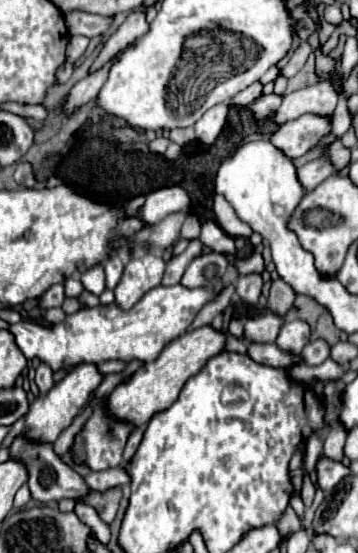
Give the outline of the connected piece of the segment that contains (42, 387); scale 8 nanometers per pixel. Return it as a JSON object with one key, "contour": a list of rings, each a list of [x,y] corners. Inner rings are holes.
{"contour":[[[42,363],[42,365],[38,365],[34,381],[36,381],[36,385],[38,385],[40,395],[46,395],[46,393],[52,389],[52,385],[54,385],[54,383],[52,383],[52,369],[50,369],[50,367],[46,367],[44,363]]]}

